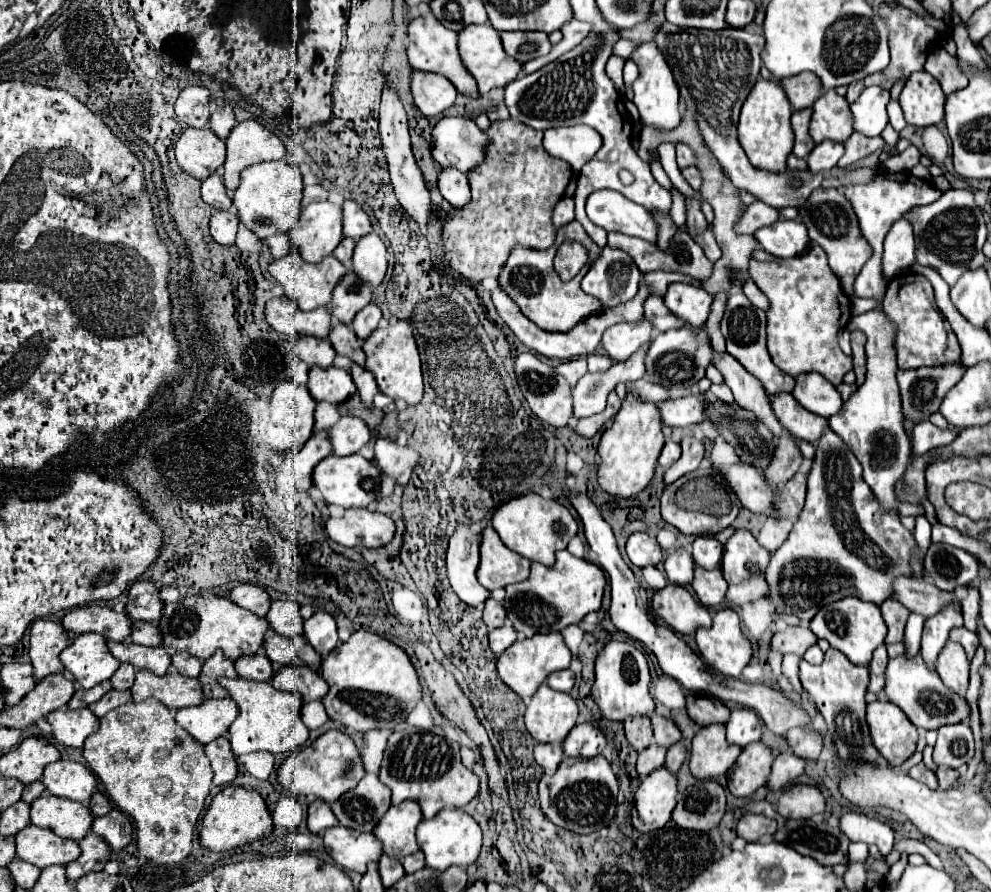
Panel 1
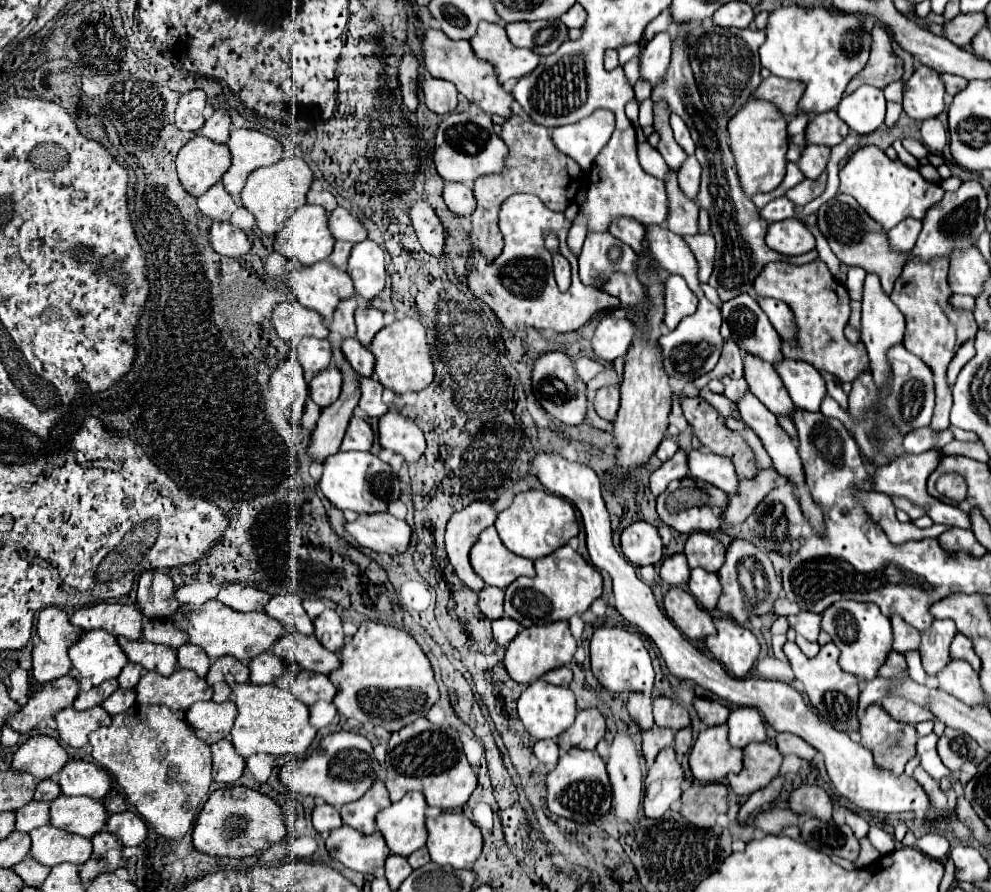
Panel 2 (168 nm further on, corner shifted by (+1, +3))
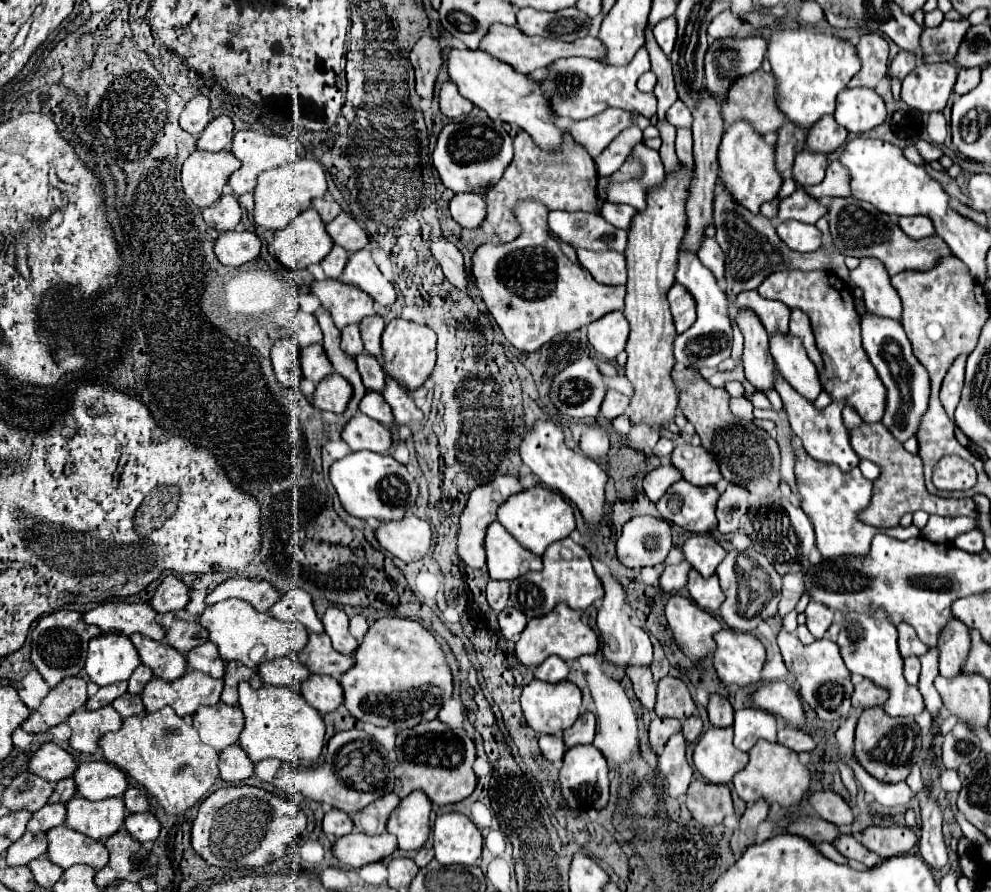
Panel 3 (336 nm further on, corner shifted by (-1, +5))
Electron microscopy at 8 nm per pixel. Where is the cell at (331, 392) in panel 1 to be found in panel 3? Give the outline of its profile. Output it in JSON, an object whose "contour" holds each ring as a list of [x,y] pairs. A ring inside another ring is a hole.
{"contour":[[[331,375],[325,377],[315,393],[313,393],[313,405],[321,411],[333,411],[333,413],[343,413],[353,397],[353,387],[349,381],[345,381],[341,375]]]}

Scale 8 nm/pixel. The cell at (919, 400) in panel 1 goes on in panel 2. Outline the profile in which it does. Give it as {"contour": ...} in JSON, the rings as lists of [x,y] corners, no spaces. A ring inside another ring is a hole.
{"contour":[[[903,345],[893,347],[893,351],[889,351],[889,361],[893,367],[893,391],[889,395],[889,415],[893,415],[893,423],[901,427],[901,433],[909,433],[917,427],[929,425],[935,409],[933,371],[921,359],[905,351]]]}

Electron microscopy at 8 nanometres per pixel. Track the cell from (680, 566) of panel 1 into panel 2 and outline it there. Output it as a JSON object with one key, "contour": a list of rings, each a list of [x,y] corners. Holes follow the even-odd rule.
{"contour":[[[675,553],[671,557],[667,557],[661,565],[661,579],[669,585],[683,585],[689,581],[689,565],[687,565],[687,557],[683,553]]]}

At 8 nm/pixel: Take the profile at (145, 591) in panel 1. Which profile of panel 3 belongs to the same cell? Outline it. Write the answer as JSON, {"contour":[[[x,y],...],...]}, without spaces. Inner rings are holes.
{"contour":[[[167,575],[151,599],[151,607],[157,613],[169,613],[185,609],[189,603],[189,587],[175,575]]]}

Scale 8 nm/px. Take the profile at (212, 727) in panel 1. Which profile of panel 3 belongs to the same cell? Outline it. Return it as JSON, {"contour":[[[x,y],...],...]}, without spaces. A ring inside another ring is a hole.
{"contour":[[[213,705],[203,707],[193,715],[193,727],[197,729],[203,743],[217,749],[217,753],[235,743],[245,727],[241,709],[235,705]]]}

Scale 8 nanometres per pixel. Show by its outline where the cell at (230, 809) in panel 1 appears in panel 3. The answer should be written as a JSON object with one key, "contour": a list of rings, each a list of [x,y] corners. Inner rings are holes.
{"contour":[[[249,785],[225,787],[211,793],[199,805],[199,813],[191,827],[191,845],[209,865],[253,869],[283,857],[305,825],[305,815],[285,797]]]}

